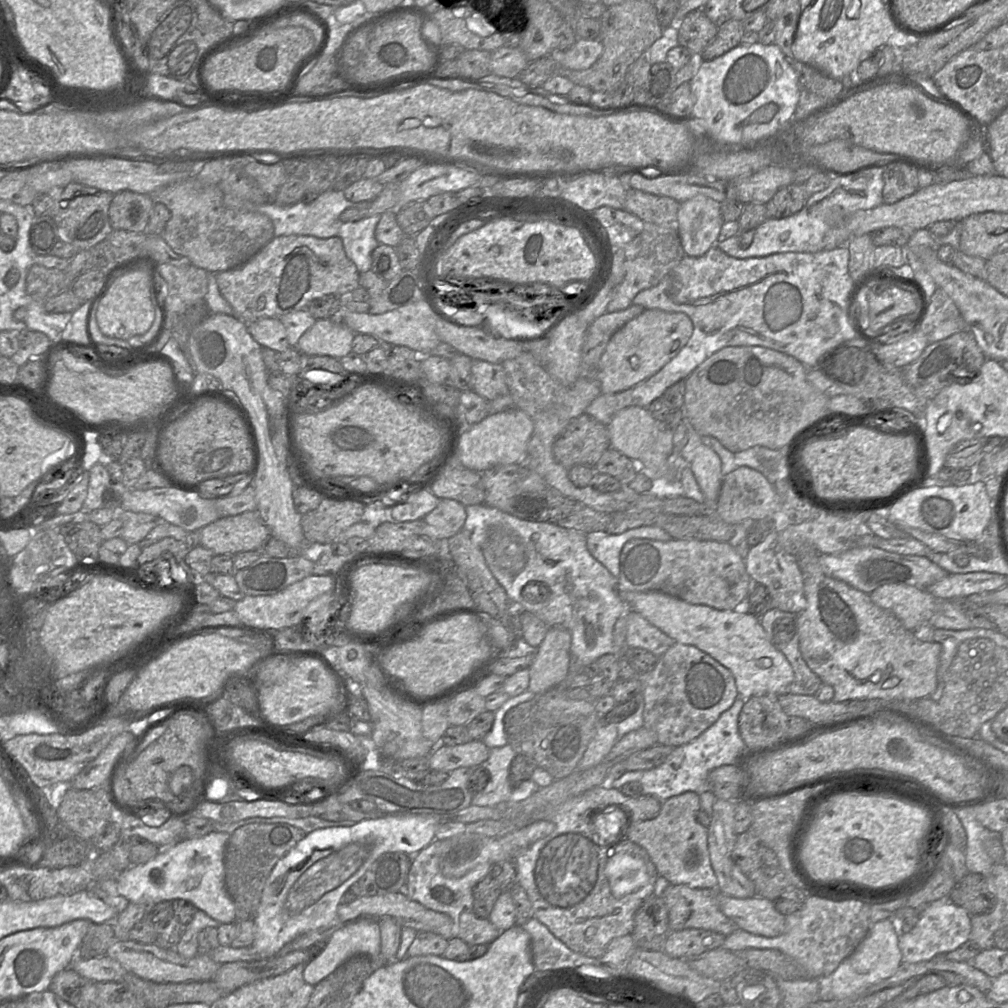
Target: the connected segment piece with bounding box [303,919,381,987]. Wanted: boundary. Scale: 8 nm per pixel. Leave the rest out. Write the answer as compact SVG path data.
M360 919L332 934L321 953L304 965L303 978L313 987L353 956L380 957L379 920Z

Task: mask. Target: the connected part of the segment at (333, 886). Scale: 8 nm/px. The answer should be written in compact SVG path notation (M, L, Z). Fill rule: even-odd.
M471 804L454 815L387 815L377 819L364 819L350 827L328 827L307 834L277 862L265 883L261 901L253 919L255 937L251 947L256 952L256 960L276 956L287 943L297 936L331 922L336 915L341 898L382 854L401 852L416 855L435 839L436 829L442 821L454 820L472 824L484 820L498 821L502 818L502 812L495 807Z

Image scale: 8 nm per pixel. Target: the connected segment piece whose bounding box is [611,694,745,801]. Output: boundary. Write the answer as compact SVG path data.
M738 697L732 706L724 711L719 718L689 743L677 746L659 766L649 770L626 771L620 778L613 781L611 786L629 797L641 795L652 796L665 801L684 792L697 794L709 791L709 773L723 765L730 765L745 747L742 740L738 719L745 699Z

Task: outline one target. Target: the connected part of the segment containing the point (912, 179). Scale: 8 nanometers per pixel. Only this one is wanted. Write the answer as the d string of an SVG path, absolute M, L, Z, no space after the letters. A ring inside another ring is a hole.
M902 160L893 161L884 167L884 204L894 204L919 189L918 169Z

